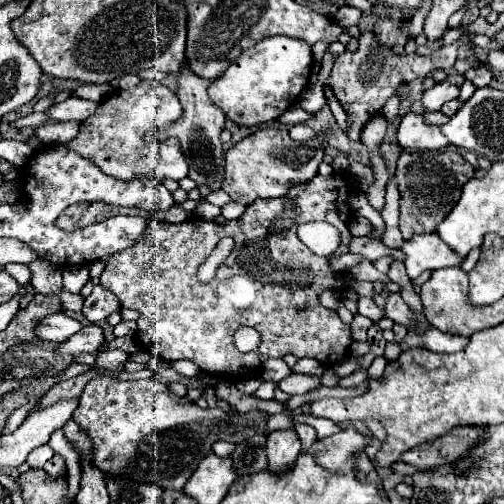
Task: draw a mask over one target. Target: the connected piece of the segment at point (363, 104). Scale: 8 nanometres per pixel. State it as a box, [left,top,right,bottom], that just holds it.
[326,30,460,142]

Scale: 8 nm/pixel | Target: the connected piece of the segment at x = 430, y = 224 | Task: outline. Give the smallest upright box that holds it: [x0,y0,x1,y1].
[396,150,474,240]

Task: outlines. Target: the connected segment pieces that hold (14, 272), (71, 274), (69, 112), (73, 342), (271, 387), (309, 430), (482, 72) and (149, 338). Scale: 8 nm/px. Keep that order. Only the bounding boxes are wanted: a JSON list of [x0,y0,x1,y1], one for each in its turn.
[[5,263,32,285],[62,266,90,294],[48,96,98,122],[58,324,104,356],[254,381,278,400],[294,424,316,450],[464,66,498,86],[100,172,358,376]]

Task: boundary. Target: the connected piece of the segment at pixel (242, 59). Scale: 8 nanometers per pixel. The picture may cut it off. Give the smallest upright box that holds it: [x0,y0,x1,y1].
[208,36,312,124]

